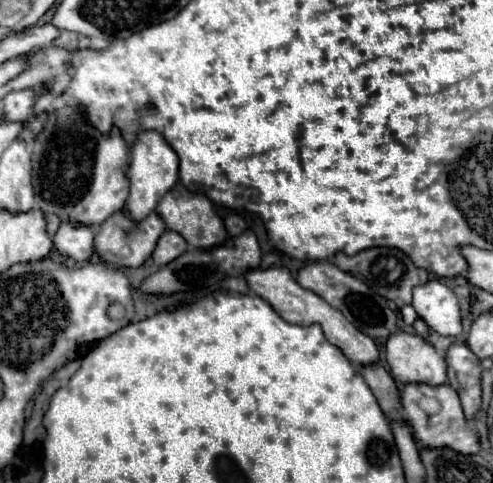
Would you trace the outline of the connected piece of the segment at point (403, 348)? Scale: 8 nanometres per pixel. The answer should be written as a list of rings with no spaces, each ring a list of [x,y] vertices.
[[[393,333],[393,337],[387,339],[385,359],[393,377],[401,383],[447,383],[447,365],[443,355],[415,333]]]

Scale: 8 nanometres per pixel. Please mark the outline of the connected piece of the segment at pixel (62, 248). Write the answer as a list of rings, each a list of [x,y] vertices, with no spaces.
[[[61,223],[59,231],[53,237],[53,247],[77,263],[85,263],[93,255],[93,229],[73,227],[71,223]]]

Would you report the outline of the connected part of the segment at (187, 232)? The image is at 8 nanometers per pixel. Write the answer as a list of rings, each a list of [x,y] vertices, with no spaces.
[[[177,183],[173,189],[169,189],[163,199],[157,205],[157,215],[165,221],[167,229],[173,229],[185,237],[185,241],[191,247],[207,249],[213,245],[221,245],[227,239],[227,231],[223,227],[223,221],[217,217],[211,201],[201,193],[189,193],[181,183]]]

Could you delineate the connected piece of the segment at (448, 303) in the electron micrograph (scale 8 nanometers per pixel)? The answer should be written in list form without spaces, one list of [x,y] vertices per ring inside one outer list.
[[[433,279],[415,287],[413,307],[425,325],[435,333],[451,337],[461,333],[461,309],[455,293],[447,285]]]

